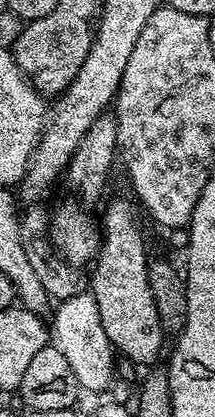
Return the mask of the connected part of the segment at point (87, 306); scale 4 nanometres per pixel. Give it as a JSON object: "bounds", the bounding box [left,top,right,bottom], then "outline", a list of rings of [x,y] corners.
{"bounds":[52,291,116,393],"outline":[[[83,291],[70,297],[54,313],[52,321],[52,344],[54,348],[68,359],[68,367],[72,367],[72,375],[76,375],[79,386],[90,393],[102,393],[110,385],[114,377],[114,357],[116,350],[111,345],[104,331],[104,323],[100,323],[100,311],[96,307],[93,293]]]}

